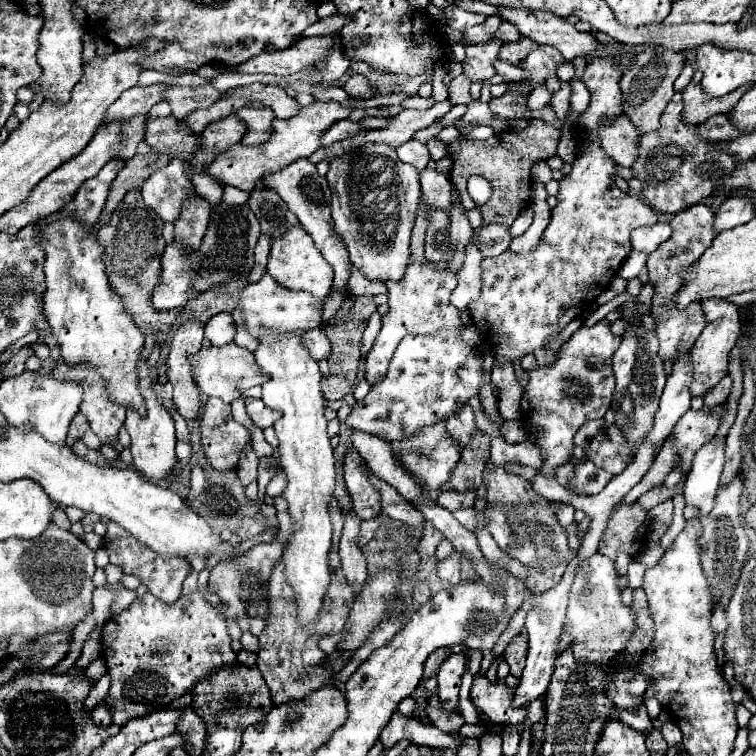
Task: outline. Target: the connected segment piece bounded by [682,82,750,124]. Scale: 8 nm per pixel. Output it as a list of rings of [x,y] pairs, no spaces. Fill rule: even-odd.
[[[690,82],[682,92],[682,98],[684,98],[682,120],[688,122],[688,124],[702,124],[714,114],[728,114],[738,104],[738,100],[742,98],[742,94],[748,88],[750,86],[742,86],[742,88],[730,92],[722,98],[710,98],[708,94],[702,92],[700,84]]]

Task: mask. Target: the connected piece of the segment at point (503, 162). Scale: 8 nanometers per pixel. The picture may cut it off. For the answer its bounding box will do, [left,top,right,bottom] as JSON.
[448,120,560,228]

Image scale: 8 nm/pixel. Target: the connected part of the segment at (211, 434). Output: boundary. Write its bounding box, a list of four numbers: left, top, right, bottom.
[200,398,250,470]

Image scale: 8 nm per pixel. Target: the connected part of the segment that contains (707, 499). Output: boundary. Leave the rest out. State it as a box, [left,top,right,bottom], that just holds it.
[684,438,724,516]

